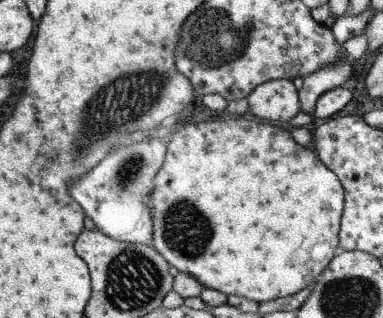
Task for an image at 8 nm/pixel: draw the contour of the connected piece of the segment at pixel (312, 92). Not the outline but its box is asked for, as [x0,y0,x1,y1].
[297,53,350,115]

